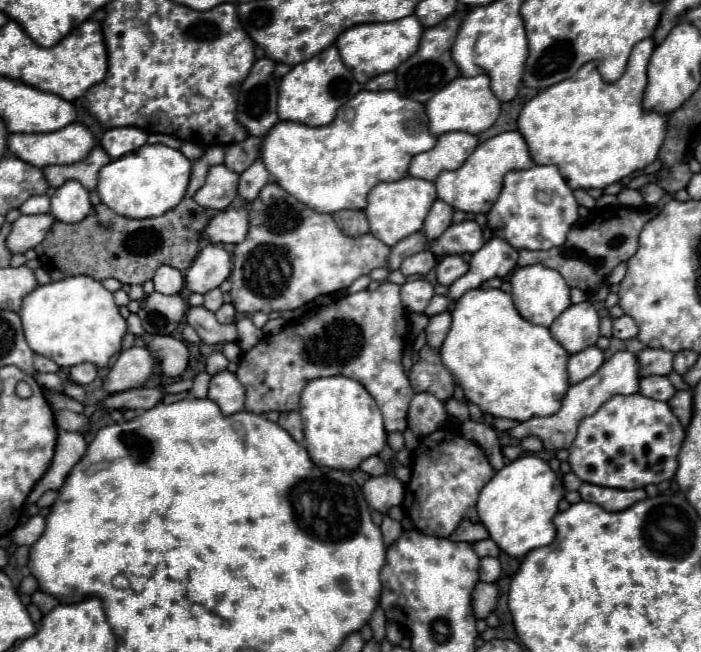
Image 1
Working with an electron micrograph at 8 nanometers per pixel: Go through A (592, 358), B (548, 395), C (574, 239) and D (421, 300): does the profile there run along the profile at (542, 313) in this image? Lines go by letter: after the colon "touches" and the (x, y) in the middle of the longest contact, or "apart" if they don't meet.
A: apart
B: touches (524, 317)
C: touches (551, 268)
D: apart

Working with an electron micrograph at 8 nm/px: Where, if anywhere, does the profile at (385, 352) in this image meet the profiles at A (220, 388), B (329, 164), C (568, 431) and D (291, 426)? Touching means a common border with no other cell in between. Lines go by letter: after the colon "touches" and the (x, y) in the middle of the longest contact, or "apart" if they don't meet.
A: touches (244, 389)
B: apart
C: apart
D: touches (288, 411)

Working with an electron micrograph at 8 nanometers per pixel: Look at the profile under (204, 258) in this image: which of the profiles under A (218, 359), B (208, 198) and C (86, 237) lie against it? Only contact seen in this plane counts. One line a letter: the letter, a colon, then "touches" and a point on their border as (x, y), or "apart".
A: apart
B: apart
C: touches (195, 257)

